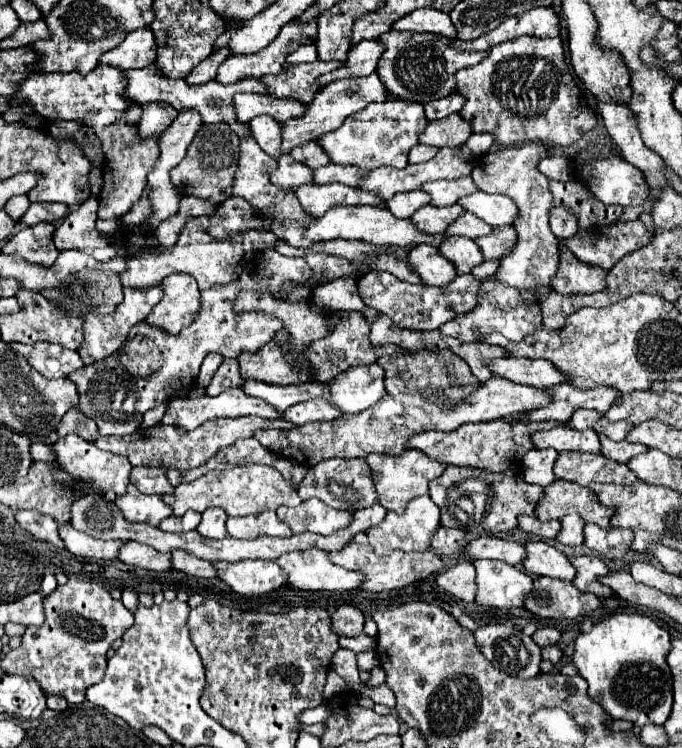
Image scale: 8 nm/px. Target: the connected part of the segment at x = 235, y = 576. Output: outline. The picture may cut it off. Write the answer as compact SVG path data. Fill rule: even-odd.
M272 560L214 562L218 578L242 596L260 596L286 584L286 574Z

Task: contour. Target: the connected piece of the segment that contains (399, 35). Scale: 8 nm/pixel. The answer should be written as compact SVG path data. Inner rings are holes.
M390 30L378 40L386 46L386 52L382 54L376 70L382 84L394 96L418 104L428 104L452 94L452 90L456 90L456 72L462 68L470 68L488 56L488 52L460 52L452 46L450 38L438 34Z

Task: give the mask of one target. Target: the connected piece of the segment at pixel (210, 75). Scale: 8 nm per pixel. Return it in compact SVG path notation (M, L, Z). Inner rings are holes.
M214 50L204 62L200 62L192 72L190 76L186 78L188 84L206 84L210 80L216 78L216 70L218 66L230 56L230 50Z

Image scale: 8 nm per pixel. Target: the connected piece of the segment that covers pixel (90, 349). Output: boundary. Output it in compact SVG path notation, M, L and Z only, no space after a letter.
M162 284L152 286L150 290L132 290L132 288L126 288L124 302L116 308L114 314L86 314L86 320L84 320L84 342L82 342L82 348L78 350L82 362L84 364L94 364L94 362L102 360L104 356L114 354L124 344L130 328L134 324L146 320L146 316L160 302L160 298L162 298Z

